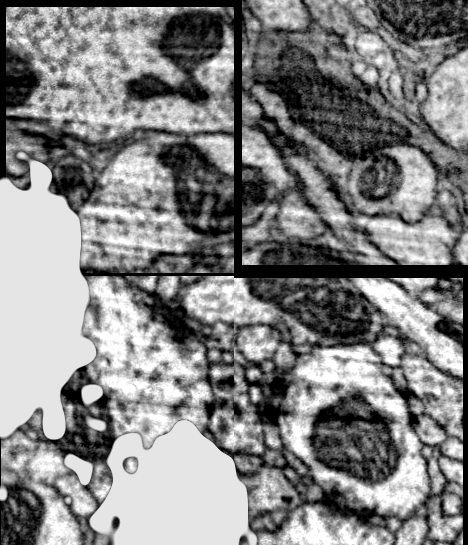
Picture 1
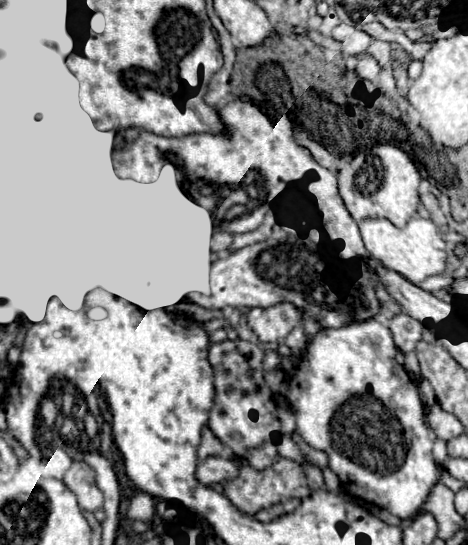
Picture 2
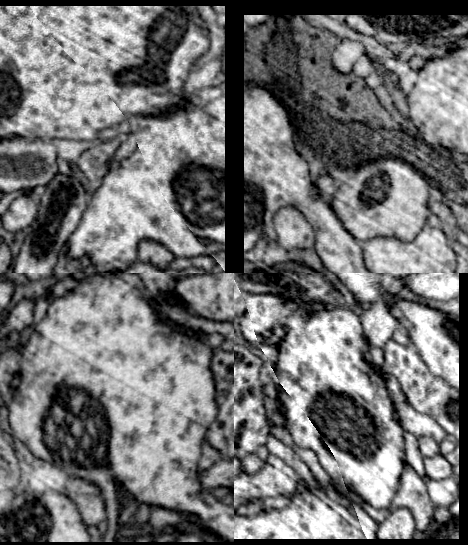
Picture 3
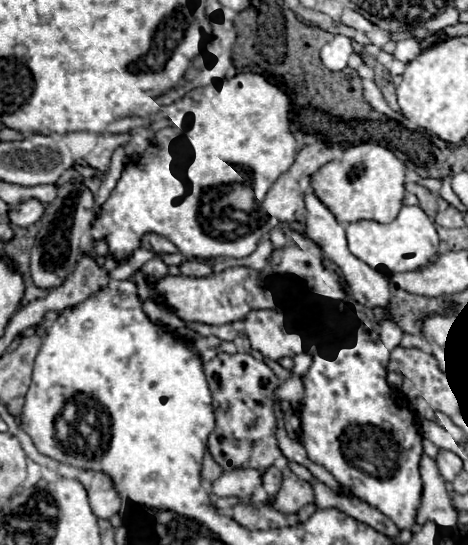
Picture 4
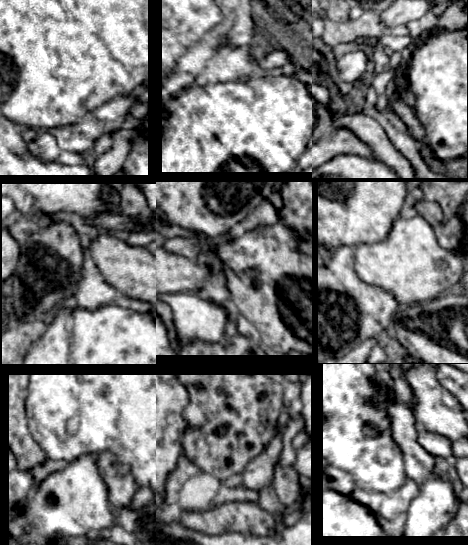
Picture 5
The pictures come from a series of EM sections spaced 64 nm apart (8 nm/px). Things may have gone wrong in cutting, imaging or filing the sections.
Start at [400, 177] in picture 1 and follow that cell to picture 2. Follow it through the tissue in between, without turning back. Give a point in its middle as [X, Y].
[387, 183]

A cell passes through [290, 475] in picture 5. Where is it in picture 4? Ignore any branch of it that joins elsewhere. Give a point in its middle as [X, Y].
[293, 495]

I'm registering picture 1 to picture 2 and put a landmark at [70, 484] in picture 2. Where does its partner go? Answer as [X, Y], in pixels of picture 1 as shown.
[66, 486]

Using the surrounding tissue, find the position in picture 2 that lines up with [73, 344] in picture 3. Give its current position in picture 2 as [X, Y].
[67, 344]

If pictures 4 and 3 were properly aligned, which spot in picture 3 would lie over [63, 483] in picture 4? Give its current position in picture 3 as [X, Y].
[57, 488]

